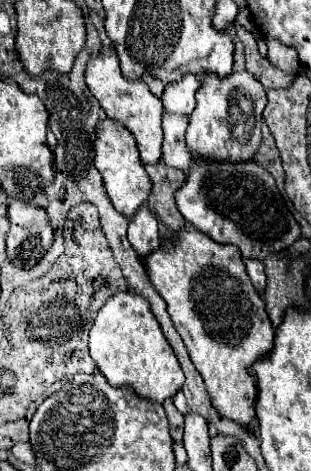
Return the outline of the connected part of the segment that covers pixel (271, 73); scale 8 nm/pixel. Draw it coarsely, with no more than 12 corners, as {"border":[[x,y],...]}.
{"border":[[234,22],[246,68],[266,88],[288,88],[294,76],[260,56],[254,36]]}

